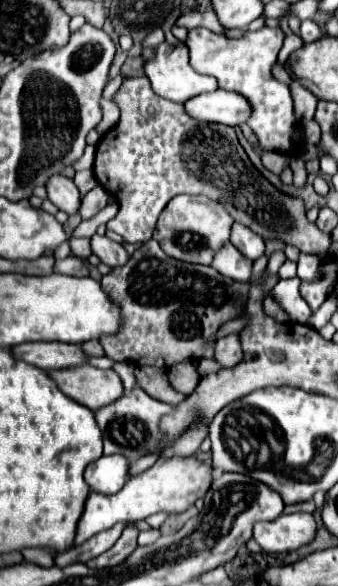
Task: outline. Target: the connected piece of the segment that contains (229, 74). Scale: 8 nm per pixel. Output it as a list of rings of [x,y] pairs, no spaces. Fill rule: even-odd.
[[[262,27],[258,31],[246,31],[240,39],[226,39],[222,35],[212,33],[210,29],[190,29],[186,47],[190,51],[192,69],[204,75],[212,75],[218,79],[218,87],[226,91],[236,91],[244,95],[252,105],[252,115],[248,125],[256,133],[260,145],[268,151],[298,151],[300,145],[292,143],[292,133],[296,129],[294,105],[290,97],[290,89],[286,83],[276,81],[272,75],[272,67],[276,63],[276,55],[282,49],[284,33],[280,27],[270,29]]]

